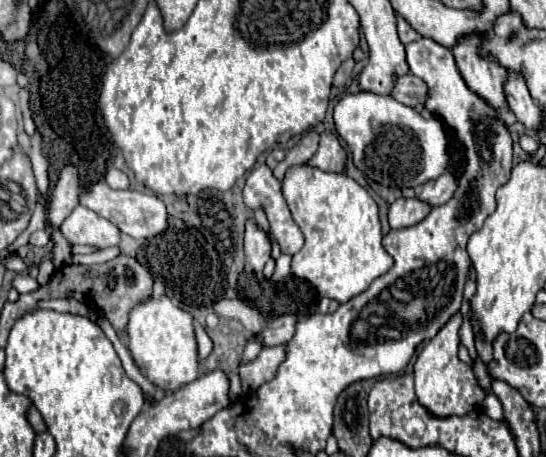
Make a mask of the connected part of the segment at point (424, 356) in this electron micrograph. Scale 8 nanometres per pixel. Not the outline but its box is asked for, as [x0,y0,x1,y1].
[414,310,486,416]

